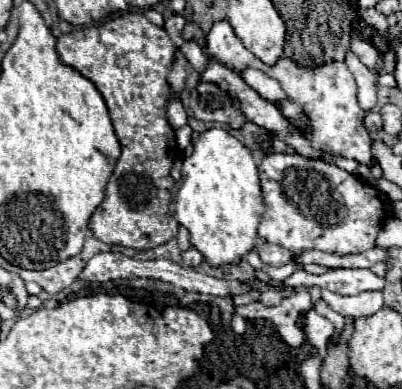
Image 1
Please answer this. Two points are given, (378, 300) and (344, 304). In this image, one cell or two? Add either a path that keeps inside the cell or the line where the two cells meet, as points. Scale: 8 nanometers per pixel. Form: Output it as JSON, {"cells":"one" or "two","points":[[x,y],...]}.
{"cells":"one","points":[[361,306]]}

